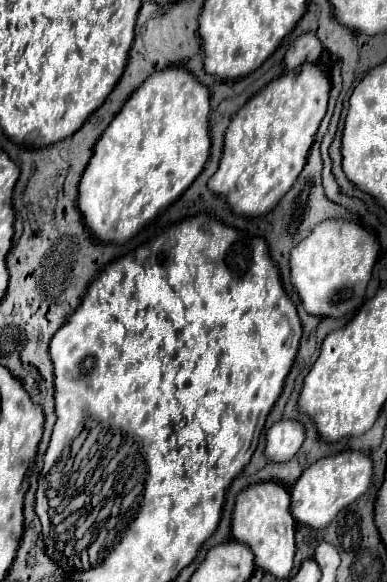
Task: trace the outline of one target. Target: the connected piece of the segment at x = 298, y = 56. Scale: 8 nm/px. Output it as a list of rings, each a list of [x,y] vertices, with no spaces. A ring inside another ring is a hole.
[[[301,34],[287,50],[285,66],[287,66],[287,70],[295,70],[297,66],[301,66],[305,62],[317,62],[321,52],[323,52],[323,46],[321,46],[321,42],[317,42],[315,34]]]

